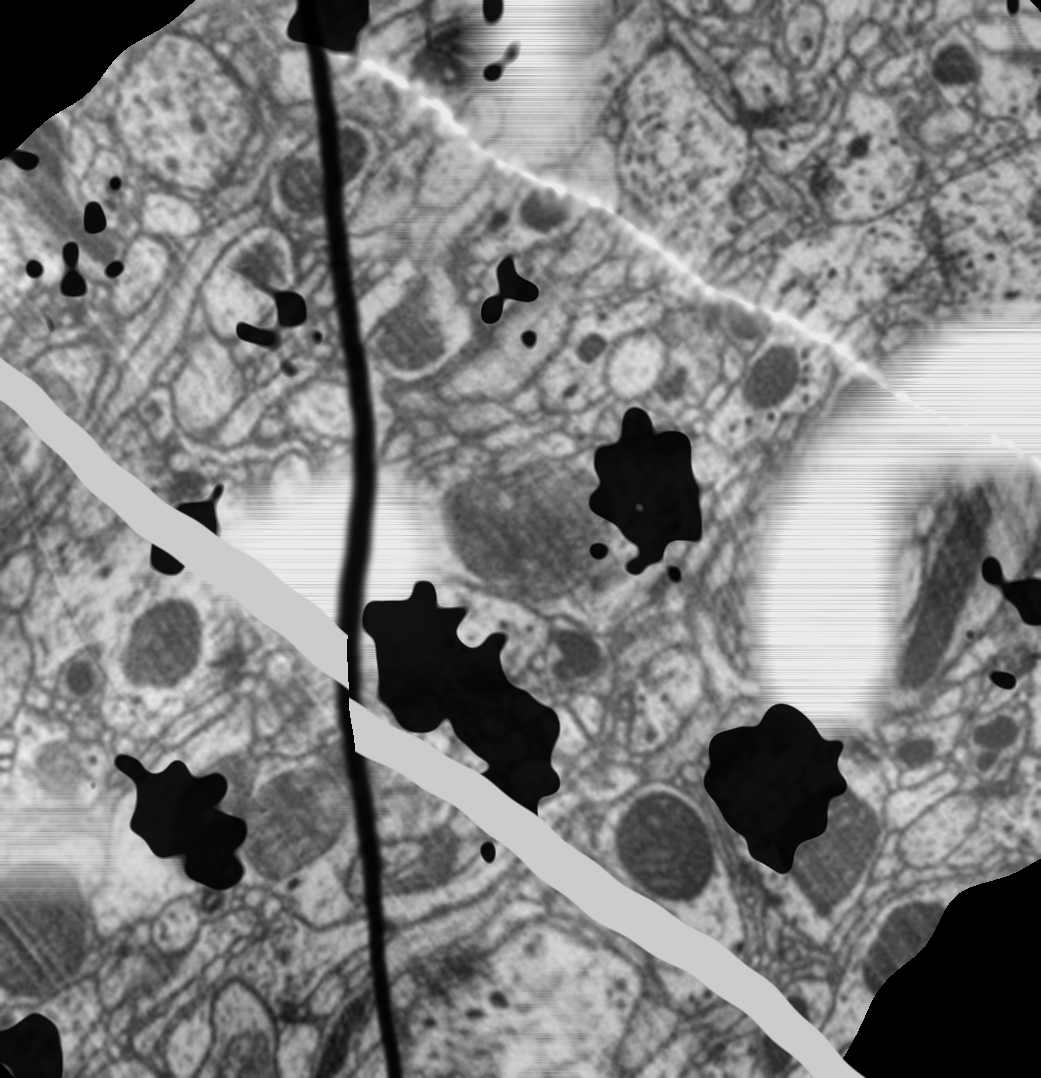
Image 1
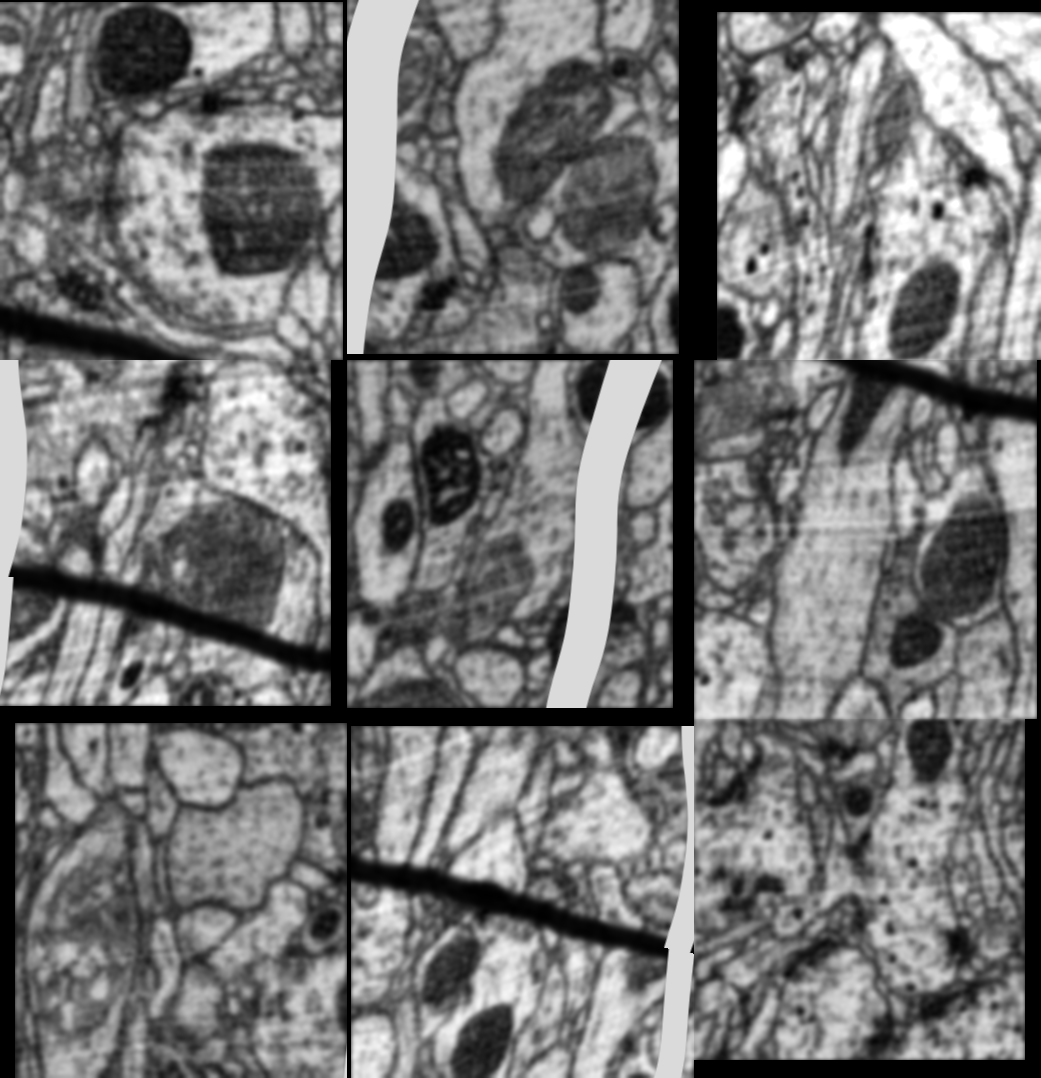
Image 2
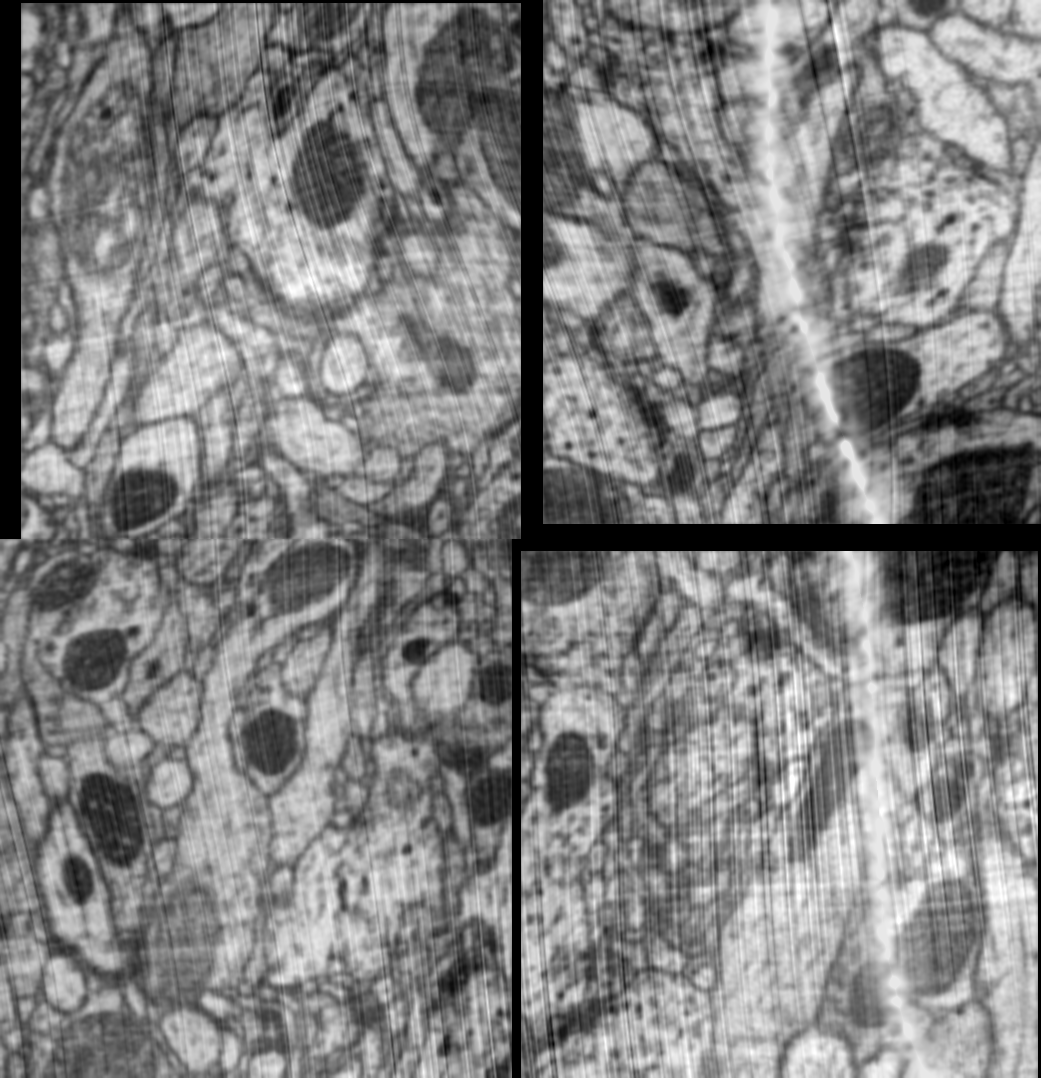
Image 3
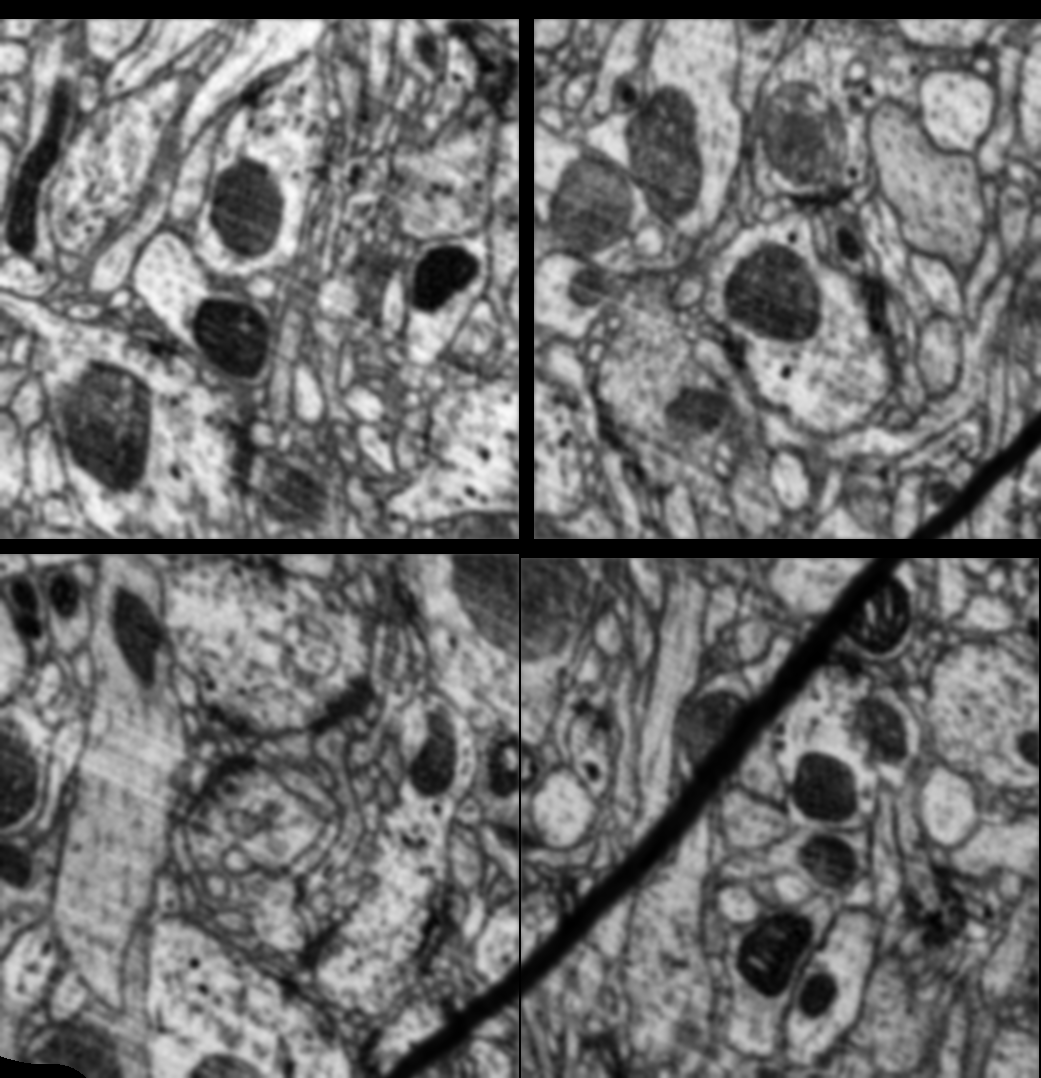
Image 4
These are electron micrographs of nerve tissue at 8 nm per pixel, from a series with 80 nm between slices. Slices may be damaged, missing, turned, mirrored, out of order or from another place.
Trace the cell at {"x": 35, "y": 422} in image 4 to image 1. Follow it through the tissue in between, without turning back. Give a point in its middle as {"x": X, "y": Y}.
{"x": 887, "y": 865}

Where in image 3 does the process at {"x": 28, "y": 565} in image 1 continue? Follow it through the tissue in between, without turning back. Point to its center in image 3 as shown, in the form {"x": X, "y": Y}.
{"x": 193, "y": 142}

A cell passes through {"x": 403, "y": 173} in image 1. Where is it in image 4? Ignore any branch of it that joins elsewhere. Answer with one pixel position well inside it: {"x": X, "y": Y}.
{"x": 759, "y": 774}

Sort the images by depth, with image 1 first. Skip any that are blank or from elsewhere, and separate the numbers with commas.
1, 3, 2, 4

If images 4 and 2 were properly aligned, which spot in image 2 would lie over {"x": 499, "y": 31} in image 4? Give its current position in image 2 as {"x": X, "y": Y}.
{"x": 768, "y": 51}

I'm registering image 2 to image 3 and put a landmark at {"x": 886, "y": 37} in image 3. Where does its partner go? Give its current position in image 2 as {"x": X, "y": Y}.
{"x": 901, "y": 16}

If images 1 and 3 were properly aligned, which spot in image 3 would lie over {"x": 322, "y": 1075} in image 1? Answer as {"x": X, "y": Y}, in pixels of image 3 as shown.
{"x": 827, "y": 47}

